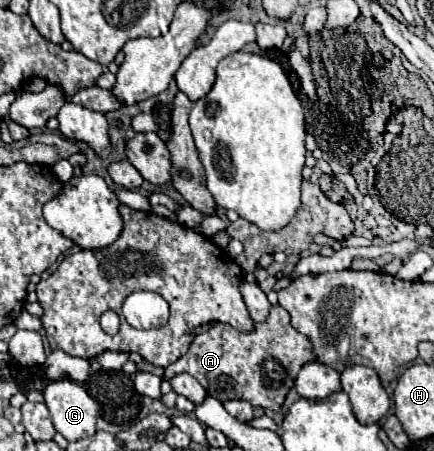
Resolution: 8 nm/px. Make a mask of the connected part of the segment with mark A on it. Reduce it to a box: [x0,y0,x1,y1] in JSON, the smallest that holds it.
[164,305,314,411]

